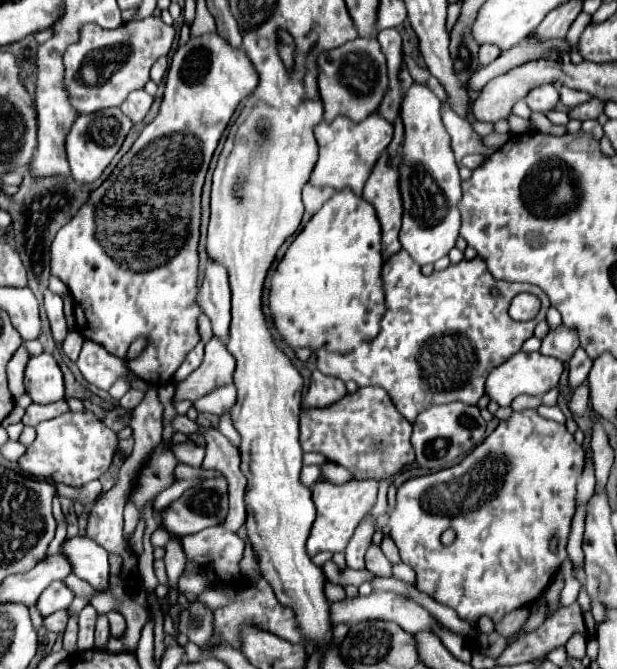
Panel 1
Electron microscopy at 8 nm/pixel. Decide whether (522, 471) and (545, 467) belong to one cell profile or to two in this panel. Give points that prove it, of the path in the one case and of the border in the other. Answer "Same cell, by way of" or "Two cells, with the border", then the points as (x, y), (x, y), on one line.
Same cell, by way of (542, 464)

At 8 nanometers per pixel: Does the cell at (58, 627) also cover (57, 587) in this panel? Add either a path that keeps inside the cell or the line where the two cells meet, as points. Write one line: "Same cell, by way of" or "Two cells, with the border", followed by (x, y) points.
Two cells, with the border (44, 618), (48, 617), (49, 615), (52, 615), (53, 613), (56, 613), (57, 611), (66, 610)

